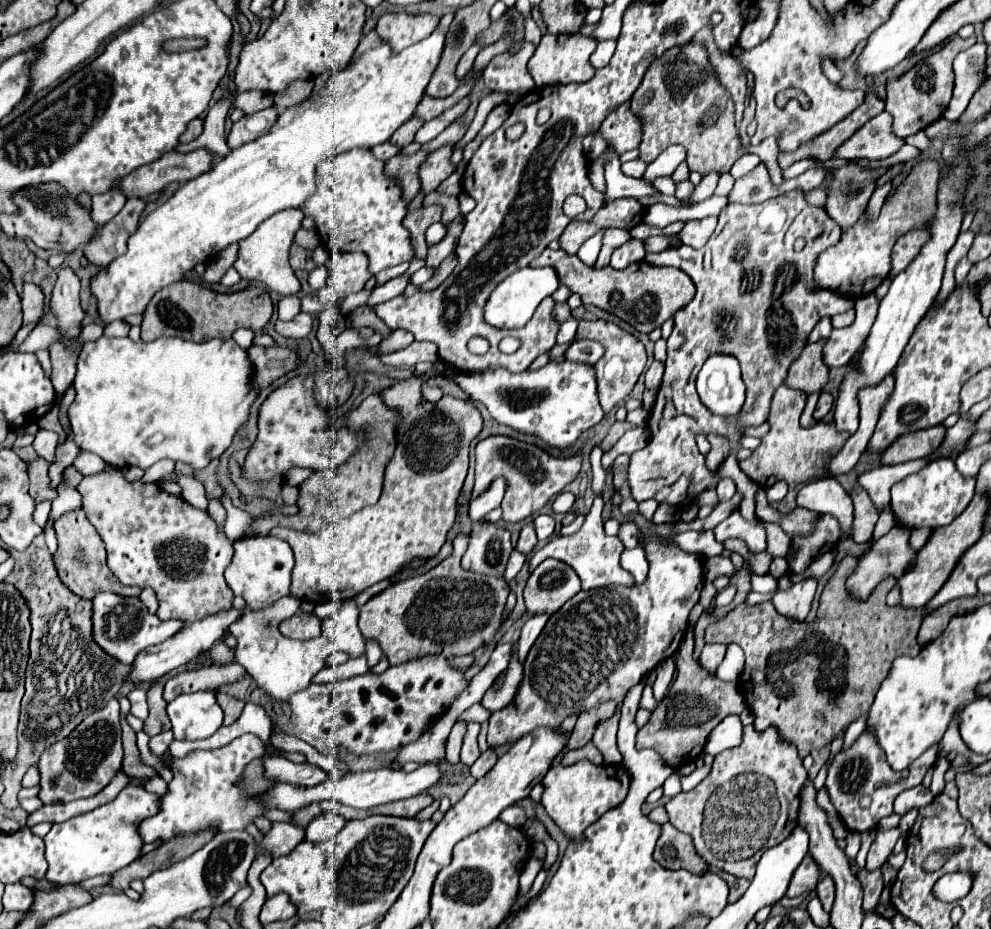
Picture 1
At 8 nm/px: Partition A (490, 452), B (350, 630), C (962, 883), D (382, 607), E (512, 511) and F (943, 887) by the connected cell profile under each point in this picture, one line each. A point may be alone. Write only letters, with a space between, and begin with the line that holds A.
A E
B
C F
D

